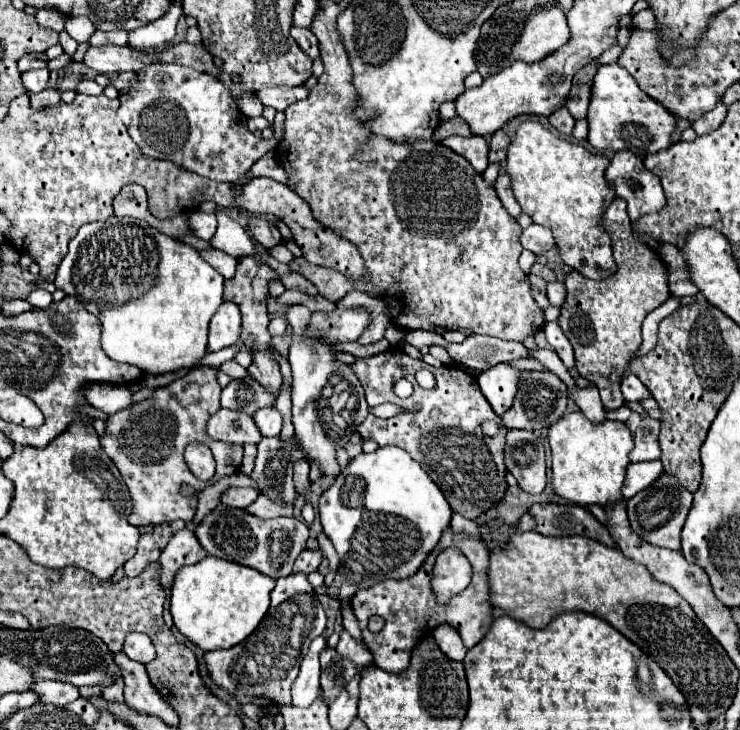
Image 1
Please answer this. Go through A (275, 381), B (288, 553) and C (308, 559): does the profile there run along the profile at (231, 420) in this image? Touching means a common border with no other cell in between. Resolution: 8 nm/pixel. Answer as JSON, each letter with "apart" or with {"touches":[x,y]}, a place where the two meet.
{"A":"apart","B":"apart","C":"apart"}

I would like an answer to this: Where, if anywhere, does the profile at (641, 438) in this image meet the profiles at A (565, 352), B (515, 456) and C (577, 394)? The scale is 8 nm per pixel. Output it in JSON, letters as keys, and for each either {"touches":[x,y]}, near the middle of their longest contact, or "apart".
{"A":"apart","B":"apart","C":"apart"}

